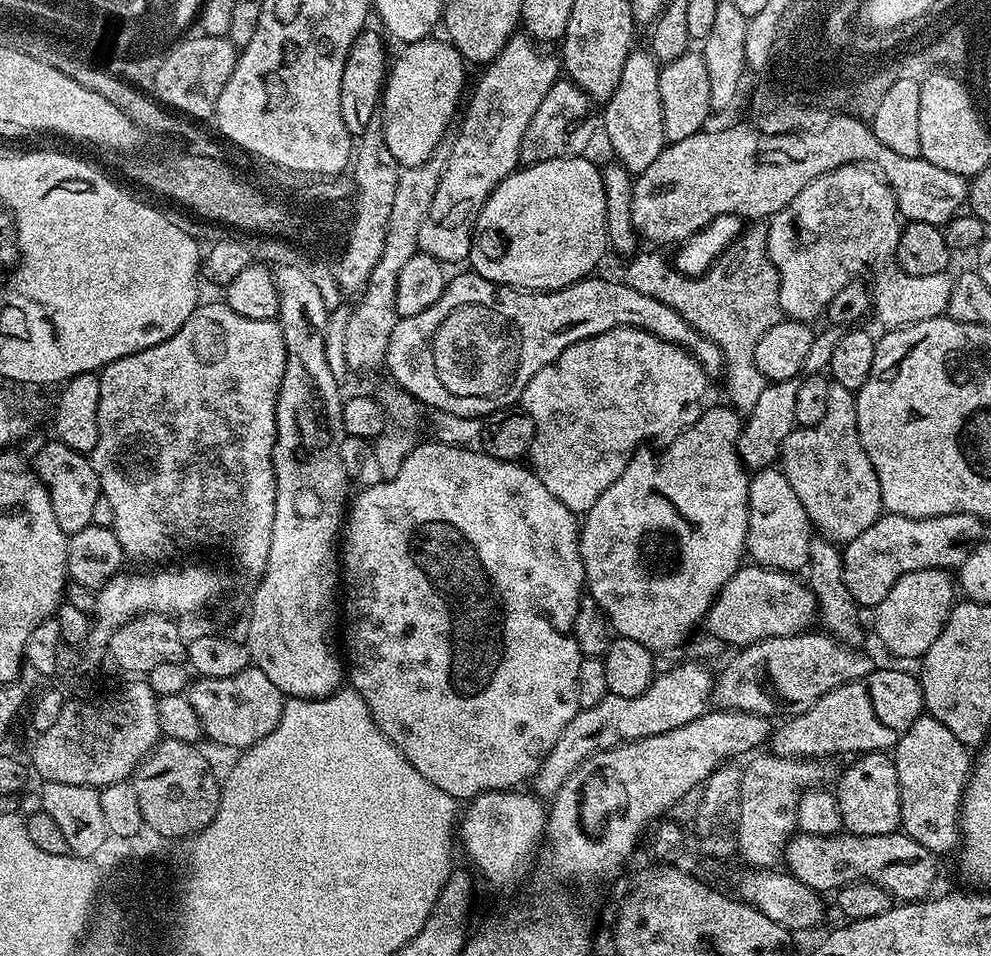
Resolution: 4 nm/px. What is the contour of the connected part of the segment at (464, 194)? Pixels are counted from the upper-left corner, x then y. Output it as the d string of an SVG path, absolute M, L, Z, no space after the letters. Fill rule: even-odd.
M517 34L502 46L502 54L494 58L483 69L476 89L471 89L462 112L462 119L451 137L452 149L450 158L442 170L442 178L438 182L438 190L434 190L434 202L430 202L430 214L426 214L426 222L422 222L422 230L418 230L418 249L428 256L439 260L445 266L451 266L461 260L467 261L472 249L472 232L476 229L476 219L482 206L490 198L490 194L520 164L520 147L522 134L526 134L526 126L530 126L530 118L542 106L542 98L562 76L562 60L559 55L551 56L551 51L537 46L527 34Z

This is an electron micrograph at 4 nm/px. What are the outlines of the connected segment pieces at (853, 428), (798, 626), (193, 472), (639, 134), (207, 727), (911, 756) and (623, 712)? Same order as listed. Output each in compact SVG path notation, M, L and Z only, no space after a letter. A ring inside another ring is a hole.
M837 383L831 385L830 390L829 405L822 421L814 428L797 427L785 438L780 447L778 467L786 474L790 486L794 486L794 494L798 494L798 502L802 502L813 529L826 540L847 542L858 538L862 530L874 526L884 512L884 503L882 490L878 486L878 474L874 474L874 466L858 434L855 393L846 390L844 384Z
M749 563L741 566L728 579L726 586L722 586L716 600L708 607L706 632L719 640L721 645L733 644L733 649L739 650L766 638L798 636L809 631L817 620L816 599L799 575Z
M201 303L190 314L190 318L186 318L186 322L182 322L182 326L174 334L170 334L170 338L166 338L162 342L158 342L149 348L143 348L141 352L130 354L126 358L118 358L114 362L110 362L104 368L101 368L98 375L100 378L100 389L98 390L98 446L94 446L94 450L90 453L90 459L94 470L98 474L98 482L100 483L100 491L114 510L114 522L112 523L112 531L116 533L118 542L122 546L125 557L129 561L137 560L140 564L156 564L152 566L164 566L167 560L172 560L175 556L180 556L183 552L188 552L191 548L225 548L232 555L232 560L245 572L248 576L259 578L263 576L266 570L266 558L270 554L270 534L274 534L274 510L276 509L276 475L274 474L274 466L272 465L272 451L276 445L276 403L278 402L278 390L282 386L282 374L286 366L286 342L282 338L282 330L276 320L259 320L258 318L242 318L242 314L238 314L234 310L228 308L227 303L220 304L204 304Z
M633 50L626 58L626 66L622 66L622 78L618 78L618 87L614 94L603 105L604 124L602 120L602 132L612 147L615 163L621 164L628 172L638 174L662 154L666 146L664 131L662 130L662 102L658 98L658 78L660 77L661 65L651 51Z
M255 666L242 669L230 678L196 678L186 691L188 702L202 724L205 737L214 743L241 750L257 744L278 722L284 713L284 693Z
M921 714L896 743L894 759L900 787L900 828L918 846L937 854L957 851L960 843L960 799L968 784L973 757L942 722Z
M687 663L669 672L661 671L650 682L650 686L646 686L646 690L634 698L610 694L602 698L598 706L581 708L574 718L570 718L570 722L566 722L566 730L558 734L554 750L550 750L550 754L546 754L546 758L540 761L530 781L531 791L537 797L551 798L556 795L562 782L574 774L576 767L595 752L605 752L617 748L619 744L629 744L654 734L666 734L666 730L678 730L678 726L686 726L686 722L694 722L694 718L709 711L713 673L708 673L703 663Z

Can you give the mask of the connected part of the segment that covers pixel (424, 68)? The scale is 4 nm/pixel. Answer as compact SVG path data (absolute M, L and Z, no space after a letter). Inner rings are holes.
M436 39L403 45L399 49L400 57L391 61L386 76L382 93L386 145L401 169L418 166L432 157L433 150L449 135L466 96L464 57L447 39Z

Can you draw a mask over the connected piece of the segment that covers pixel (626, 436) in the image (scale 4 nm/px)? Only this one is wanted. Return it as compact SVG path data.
M615 328L574 342L574 346L562 350L554 362L542 366L524 391L522 407L534 422L536 431L530 467L542 486L546 486L562 506L577 514L587 514L594 502L598 502L604 491L620 477L632 453L643 445L640 443L674 427L680 415L695 400L703 398L707 384L710 384L709 377L685 348L664 342L640 328Z

